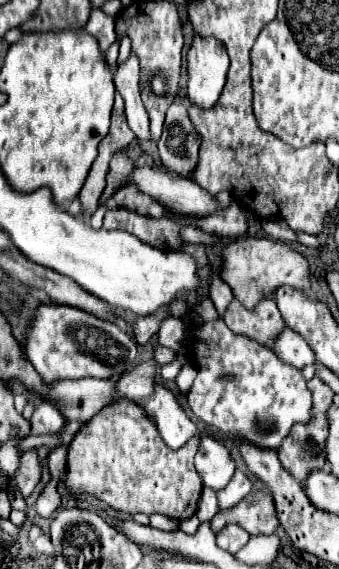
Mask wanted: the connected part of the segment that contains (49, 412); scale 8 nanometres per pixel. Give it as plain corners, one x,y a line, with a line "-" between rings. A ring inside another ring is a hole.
42,402
30,418
30,434
44,434
44,432
54,434
54,432
60,432
64,424
66,424
66,418
54,404

